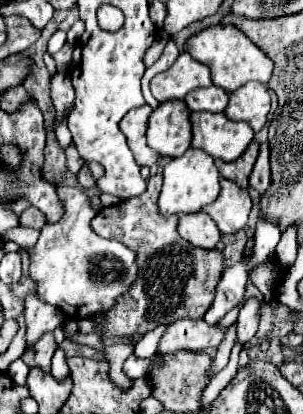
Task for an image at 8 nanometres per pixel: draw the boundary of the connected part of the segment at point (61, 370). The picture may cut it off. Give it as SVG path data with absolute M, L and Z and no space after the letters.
M57 349L55 351L55 355L53 355L53 369L51 369L51 373L55 375L55 379L65 379L65 377L69 377L71 375L71 371L69 371L69 367L67 367L67 363L65 363L65 353L61 351L61 349Z

